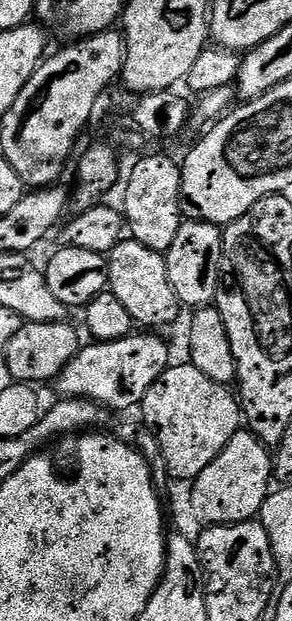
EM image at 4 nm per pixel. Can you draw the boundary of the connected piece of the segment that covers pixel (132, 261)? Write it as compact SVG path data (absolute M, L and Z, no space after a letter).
M132 237L126 238L107 256L109 265L108 290L112 291L119 302L131 313L134 324L145 329L161 329L173 323L183 312L183 305L177 300L175 289L171 289L171 281L167 277L167 265L164 254L147 249Z

